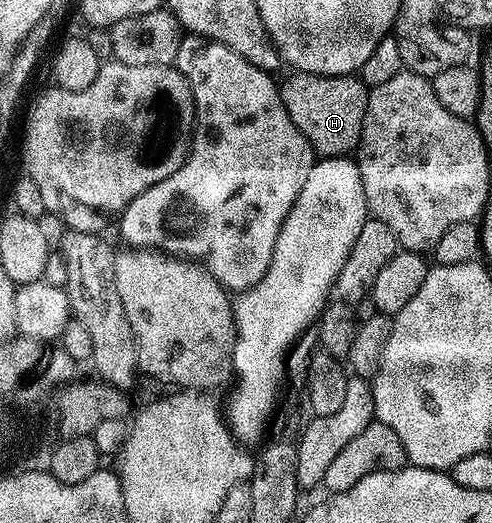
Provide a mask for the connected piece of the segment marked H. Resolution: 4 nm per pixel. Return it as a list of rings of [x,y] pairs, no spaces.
[[[299,71],[291,75],[293,77],[286,78],[280,85],[280,98],[286,107],[286,115],[294,119],[294,127],[298,127],[298,131],[302,131],[302,135],[306,135],[306,139],[312,145],[313,154],[321,158],[349,156],[360,143],[362,123],[366,115],[366,103],[370,92],[369,86],[365,85],[356,75],[335,77],[334,75],[318,75]]]

